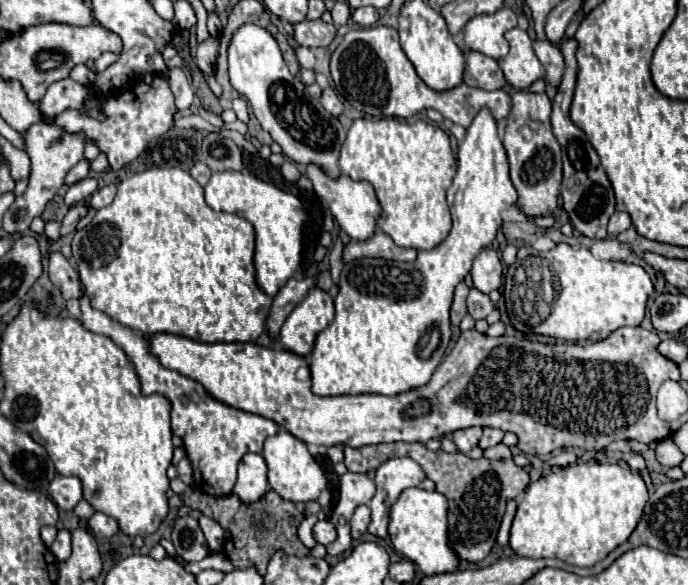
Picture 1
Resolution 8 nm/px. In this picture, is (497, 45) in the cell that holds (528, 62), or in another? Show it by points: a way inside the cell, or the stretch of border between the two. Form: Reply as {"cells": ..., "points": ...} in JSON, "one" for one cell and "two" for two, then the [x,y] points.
{"cells":"two","points":[[498,61],[503,56],[506,56],[510,50],[509,43],[504,35],[509,30],[517,27]]}

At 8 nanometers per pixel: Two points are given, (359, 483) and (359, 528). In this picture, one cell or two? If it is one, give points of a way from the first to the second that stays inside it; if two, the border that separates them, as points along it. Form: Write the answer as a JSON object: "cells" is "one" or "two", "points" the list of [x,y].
{"cells":"two","points":[[352,540],[352,536],[350,535],[349,524],[351,514],[355,513],[355,510],[359,506],[369,506]]}

